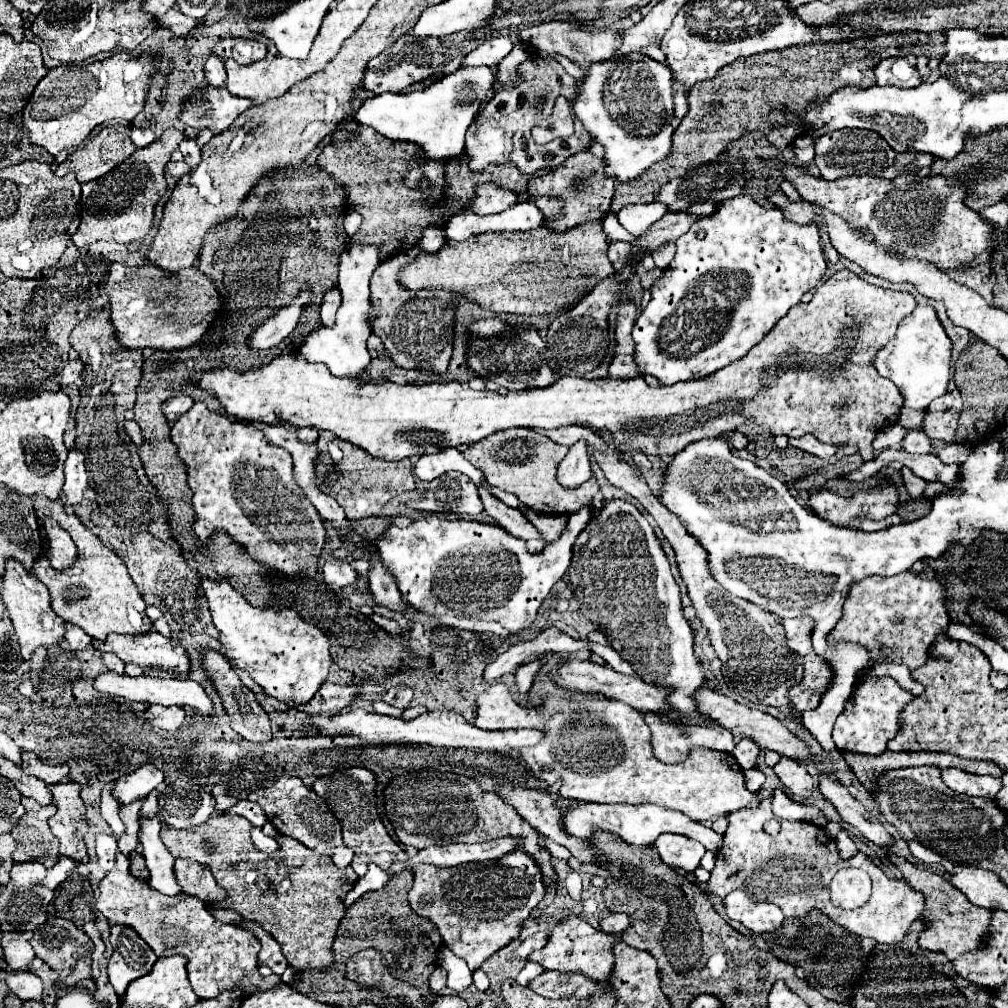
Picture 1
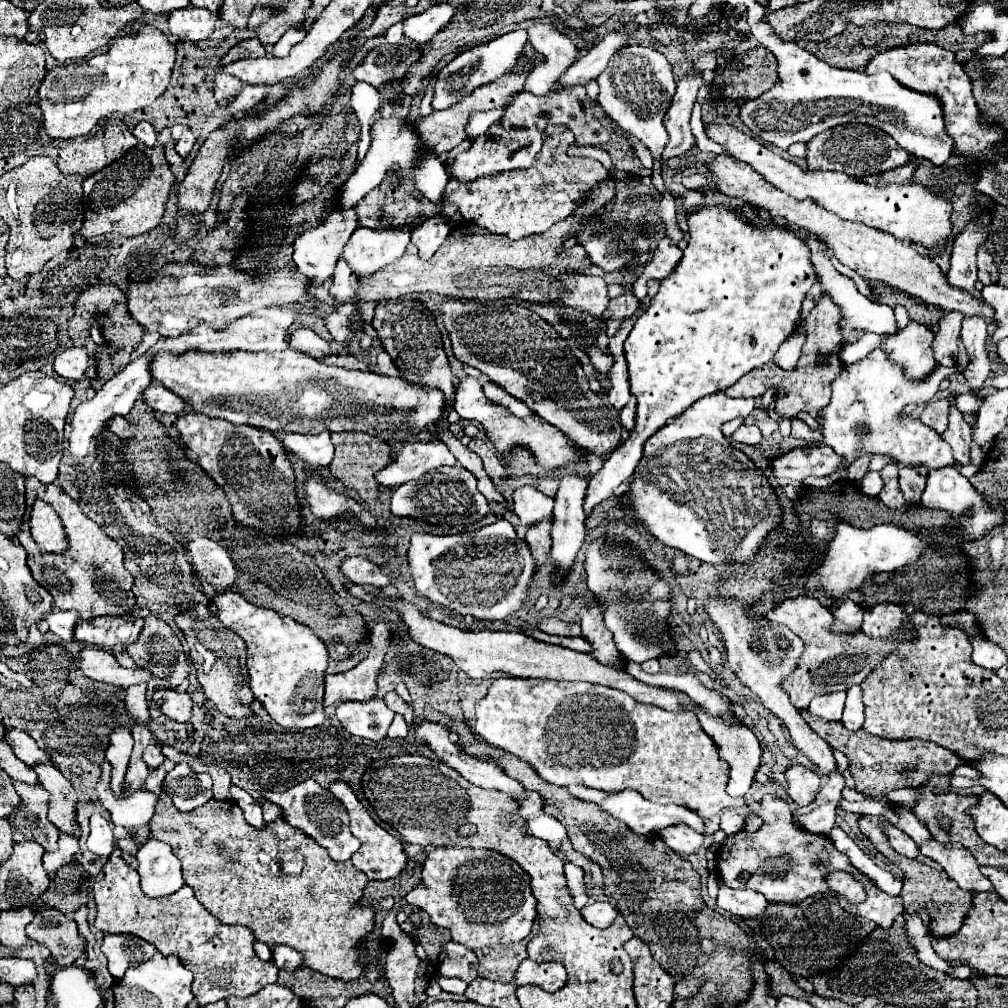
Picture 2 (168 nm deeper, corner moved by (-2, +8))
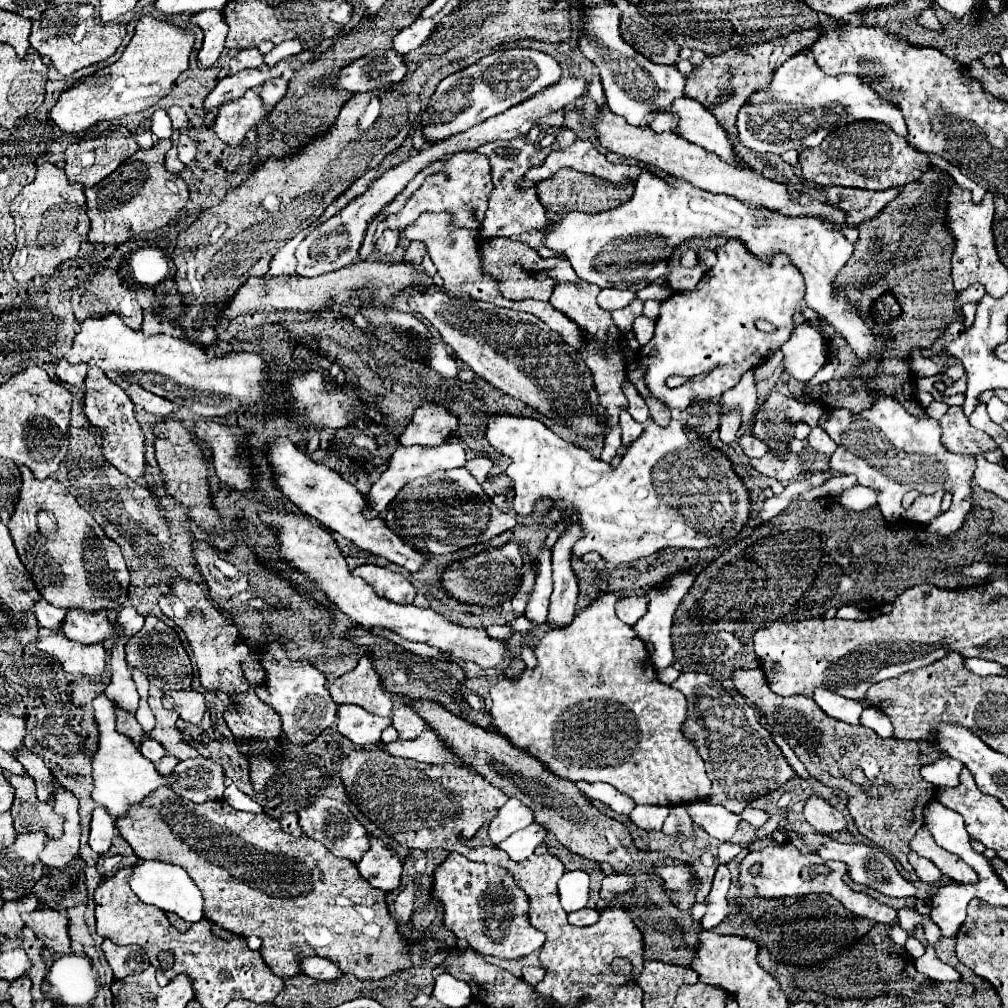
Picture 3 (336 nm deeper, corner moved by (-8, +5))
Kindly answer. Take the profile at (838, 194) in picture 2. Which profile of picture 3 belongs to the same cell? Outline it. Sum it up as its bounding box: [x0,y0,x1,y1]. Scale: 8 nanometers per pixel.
[669,98,751,168]

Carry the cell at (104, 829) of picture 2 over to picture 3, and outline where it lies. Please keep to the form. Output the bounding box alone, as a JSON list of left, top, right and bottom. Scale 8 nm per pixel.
[89,808,117,854]

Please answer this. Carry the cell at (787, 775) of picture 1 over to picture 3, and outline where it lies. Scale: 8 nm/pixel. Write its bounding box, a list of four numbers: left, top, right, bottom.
[803,794,845,834]

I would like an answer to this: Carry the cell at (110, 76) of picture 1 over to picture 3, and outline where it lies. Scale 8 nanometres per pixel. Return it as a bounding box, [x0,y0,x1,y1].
[49,16,193,134]

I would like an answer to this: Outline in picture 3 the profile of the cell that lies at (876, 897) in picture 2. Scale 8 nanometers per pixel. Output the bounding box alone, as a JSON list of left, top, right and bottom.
[739,840,897,924]

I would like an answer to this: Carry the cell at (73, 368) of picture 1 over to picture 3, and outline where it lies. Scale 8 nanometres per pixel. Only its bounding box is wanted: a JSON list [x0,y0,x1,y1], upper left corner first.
[55,358,89,386]

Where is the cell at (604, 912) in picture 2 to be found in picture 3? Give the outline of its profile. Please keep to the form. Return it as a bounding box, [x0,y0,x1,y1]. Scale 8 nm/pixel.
[569,908,601,926]

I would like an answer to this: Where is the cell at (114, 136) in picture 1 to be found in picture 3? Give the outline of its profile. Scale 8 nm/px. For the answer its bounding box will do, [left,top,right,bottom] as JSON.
[65,126,139,188]

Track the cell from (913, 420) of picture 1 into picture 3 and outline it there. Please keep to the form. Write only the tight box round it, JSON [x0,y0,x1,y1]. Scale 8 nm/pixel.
[939,406,997,454]

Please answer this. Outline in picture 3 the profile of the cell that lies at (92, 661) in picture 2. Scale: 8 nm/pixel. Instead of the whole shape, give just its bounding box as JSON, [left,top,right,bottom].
[37,632,107,676]

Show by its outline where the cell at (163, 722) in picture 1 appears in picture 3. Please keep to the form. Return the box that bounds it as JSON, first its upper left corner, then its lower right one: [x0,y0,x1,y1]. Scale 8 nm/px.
[163,690,205,724]

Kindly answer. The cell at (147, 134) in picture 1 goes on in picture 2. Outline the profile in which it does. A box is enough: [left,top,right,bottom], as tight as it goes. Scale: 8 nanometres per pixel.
[133,121,157,147]

